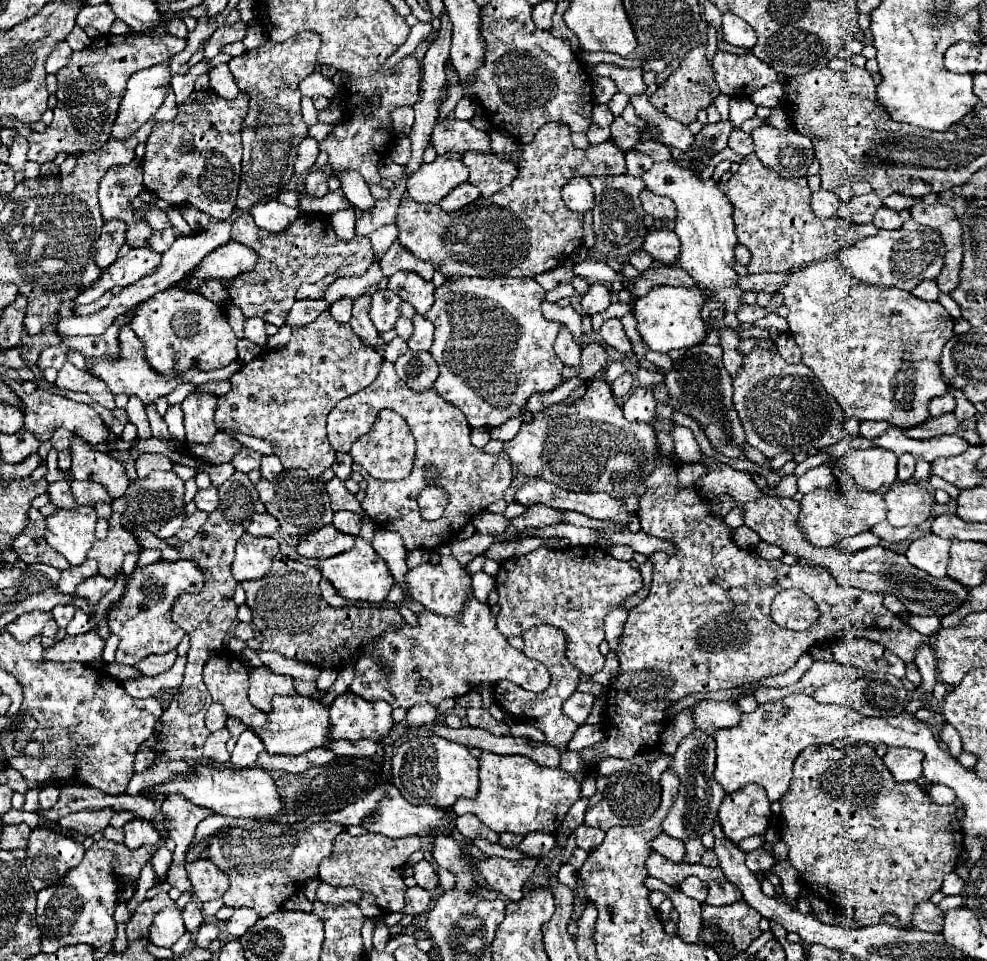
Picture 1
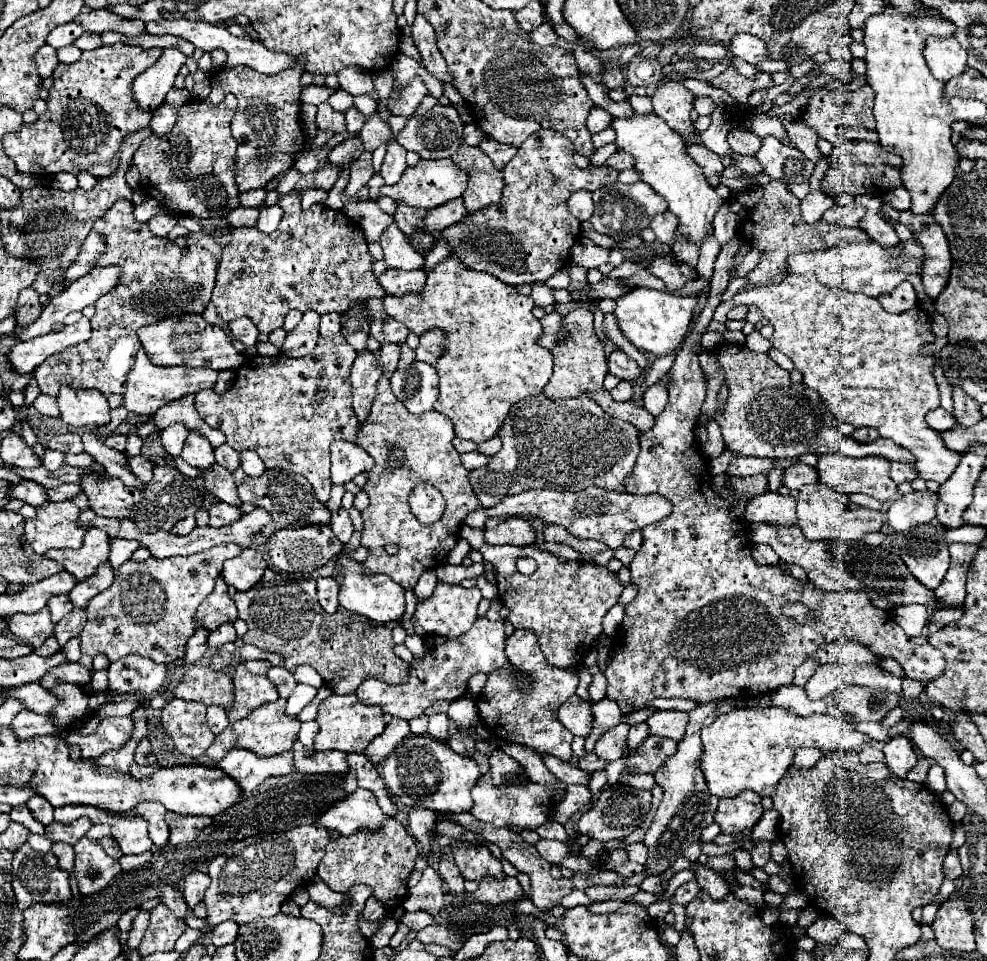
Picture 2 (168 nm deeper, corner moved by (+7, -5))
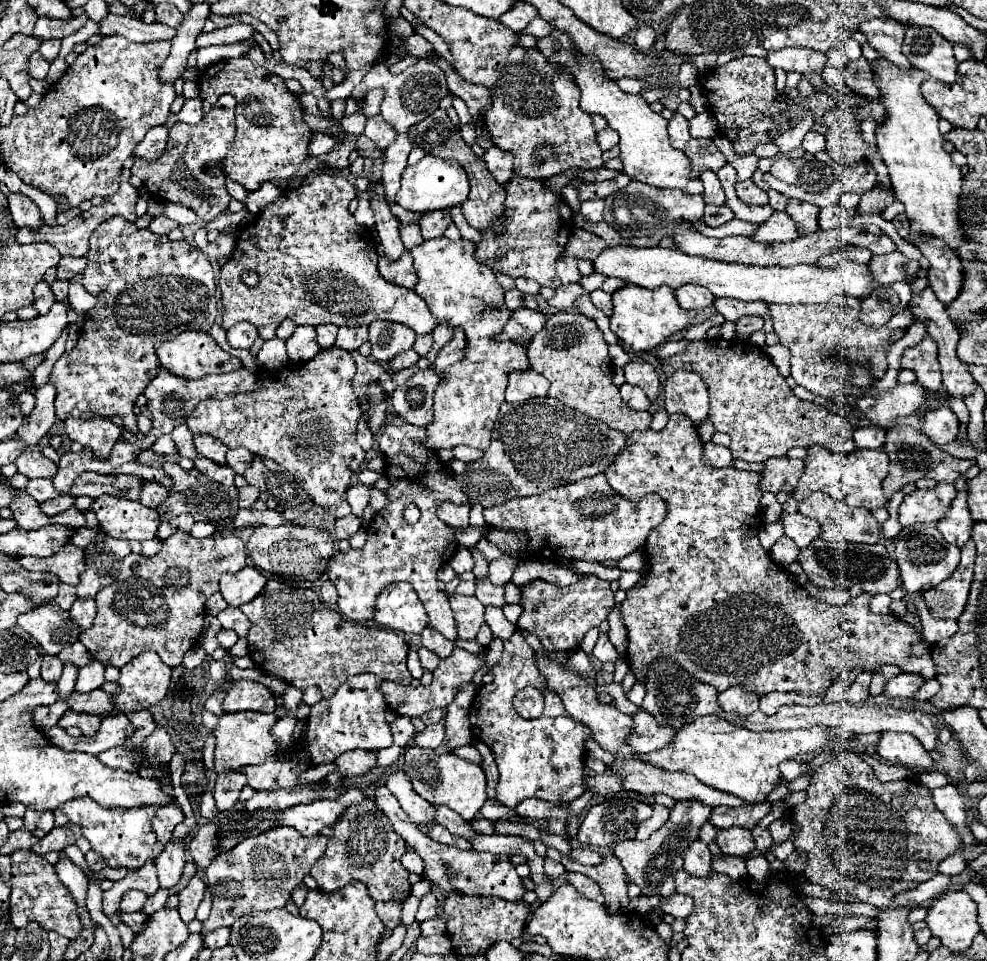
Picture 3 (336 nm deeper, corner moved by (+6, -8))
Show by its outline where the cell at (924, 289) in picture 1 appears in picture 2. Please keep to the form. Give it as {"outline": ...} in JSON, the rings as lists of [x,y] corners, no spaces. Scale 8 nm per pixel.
{"outline":[[[910,282],[900,284],[896,290],[884,294],[884,296],[878,296],[878,300],[888,312],[894,312],[894,314],[900,314],[904,310],[918,306],[918,298],[916,298],[916,292]]]}

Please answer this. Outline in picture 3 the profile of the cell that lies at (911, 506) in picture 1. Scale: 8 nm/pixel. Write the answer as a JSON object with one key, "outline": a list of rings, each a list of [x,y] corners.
{"outline":[[[937,483],[933,489],[917,489],[903,499],[899,521],[901,525],[937,523],[947,515],[955,497],[957,489],[953,483]]]}

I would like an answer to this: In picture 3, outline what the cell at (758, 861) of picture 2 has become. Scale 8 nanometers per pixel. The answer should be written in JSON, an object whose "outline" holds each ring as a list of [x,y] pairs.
{"outline":[[[753,827],[751,829],[751,833],[753,833],[753,837],[755,837],[755,843],[757,843],[757,849],[759,851],[767,851],[771,845],[773,845],[773,839],[771,839],[771,833],[769,833],[769,829],[763,829],[763,827]]]}

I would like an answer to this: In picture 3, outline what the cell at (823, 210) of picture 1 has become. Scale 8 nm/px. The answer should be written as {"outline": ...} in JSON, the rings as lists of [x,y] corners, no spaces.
{"outline":[[[791,199],[787,209],[785,209],[785,213],[795,221],[797,231],[801,235],[813,233],[813,231],[819,229],[819,225],[817,225],[817,211],[819,211],[819,207],[811,205],[811,203],[797,201],[797,199]]]}

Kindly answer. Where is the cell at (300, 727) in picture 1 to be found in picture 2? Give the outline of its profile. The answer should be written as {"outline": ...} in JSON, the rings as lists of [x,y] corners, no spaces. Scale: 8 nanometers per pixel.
{"outline":[[[278,698],[272,704],[262,704],[260,708],[252,710],[252,714],[246,716],[246,722],[244,720],[236,722],[232,724],[232,728],[226,728],[222,734],[218,734],[210,744],[210,748],[206,750],[206,756],[218,762],[228,752],[228,748],[252,748],[252,752],[256,752],[258,756],[274,756],[280,752],[288,752],[292,744],[298,740],[302,722],[296,716],[288,716],[284,712],[284,704],[286,700]]]}

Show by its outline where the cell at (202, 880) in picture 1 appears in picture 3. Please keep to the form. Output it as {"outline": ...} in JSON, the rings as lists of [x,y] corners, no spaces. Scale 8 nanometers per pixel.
{"outline":[[[191,877],[185,889],[177,893],[179,897],[179,915],[185,923],[191,923],[195,919],[195,911],[203,899],[205,893],[205,883],[199,877]]]}

